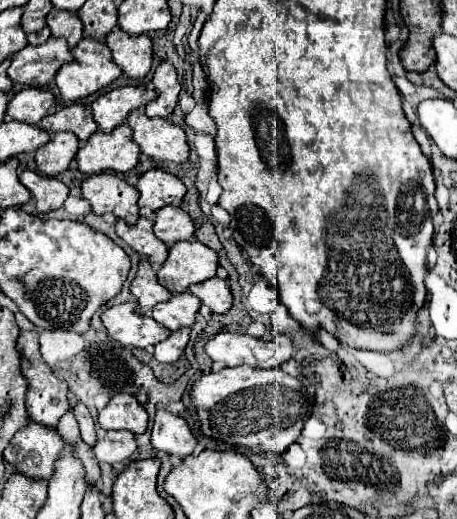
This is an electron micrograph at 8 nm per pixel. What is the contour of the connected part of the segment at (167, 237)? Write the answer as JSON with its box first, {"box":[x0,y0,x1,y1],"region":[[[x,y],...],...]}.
{"box":[154,206,194,246],"region":[[[164,206],[156,212],[154,234],[168,246],[176,244],[178,240],[188,240],[194,236],[194,222],[190,216],[178,206]]]}

